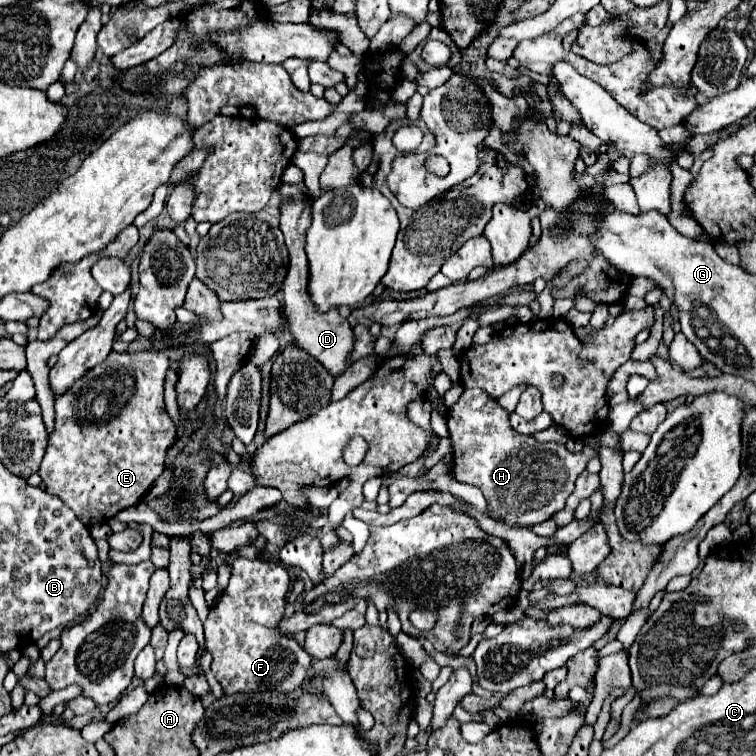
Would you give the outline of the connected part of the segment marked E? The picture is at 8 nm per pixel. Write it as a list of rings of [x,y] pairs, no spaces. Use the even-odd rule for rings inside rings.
[[[110,352],[100,366],[72,386],[72,392],[56,398],[56,430],[50,436],[38,474],[46,492],[58,496],[72,508],[76,518],[88,528],[98,522],[108,522],[118,512],[138,504],[164,472],[166,452],[174,446],[178,432],[164,406],[164,380],[168,368],[170,358],[164,352]]]

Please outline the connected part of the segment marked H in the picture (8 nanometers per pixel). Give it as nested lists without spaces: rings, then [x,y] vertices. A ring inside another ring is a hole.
[[[480,388],[464,390],[458,402],[448,410],[446,424],[452,440],[452,478],[462,484],[470,484],[482,490],[488,508],[486,514],[494,520],[502,520],[508,526],[520,526],[530,528],[534,524],[550,520],[560,508],[564,508],[566,498],[572,494],[574,480],[578,474],[586,468],[586,462],[592,456],[598,456],[596,450],[586,448],[584,454],[564,454],[564,444],[546,442],[540,444],[532,436],[520,436],[510,426],[509,413],[492,398],[488,392]]]

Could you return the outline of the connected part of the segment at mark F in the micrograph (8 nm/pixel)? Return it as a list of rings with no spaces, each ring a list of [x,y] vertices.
[[[234,558],[232,560],[232,576],[228,588],[222,592],[222,598],[216,606],[210,608],[208,620],[204,622],[204,640],[206,650],[212,652],[212,672],[216,680],[222,684],[224,694],[228,692],[254,692],[256,688],[272,688],[274,692],[290,692],[306,680],[306,670],[312,658],[304,652],[304,648],[288,636],[276,634],[276,624],[284,616],[286,592],[290,590],[288,572],[274,562]]]

